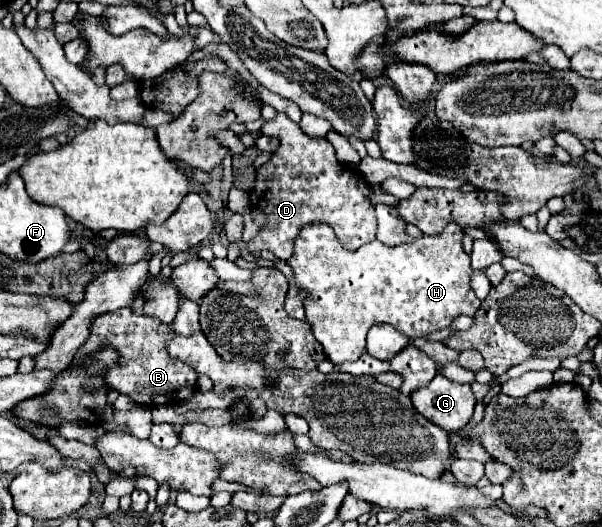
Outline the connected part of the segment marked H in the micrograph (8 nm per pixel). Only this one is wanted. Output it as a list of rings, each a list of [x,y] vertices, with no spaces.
[[[306,224],[294,240],[294,254],[288,260],[288,266],[294,270],[296,282],[308,292],[304,302],[306,320],[310,322],[316,340],[324,346],[330,362],[342,364],[346,360],[358,360],[358,356],[366,352],[366,332],[372,324],[386,322],[410,338],[424,338],[434,330],[448,328],[450,322],[460,314],[474,316],[480,308],[480,300],[470,288],[470,276],[474,268],[470,266],[470,256],[462,248],[462,238],[464,230],[458,224],[448,224],[440,236],[424,236],[412,244],[388,248],[374,240],[356,252],[348,252],[340,246],[328,224]]]

